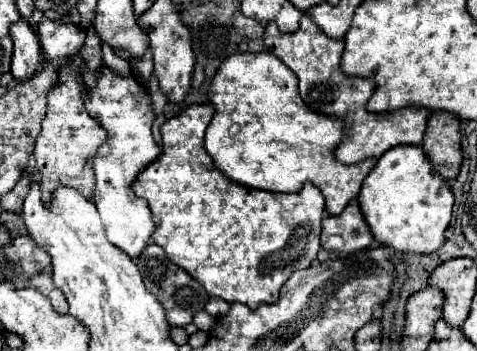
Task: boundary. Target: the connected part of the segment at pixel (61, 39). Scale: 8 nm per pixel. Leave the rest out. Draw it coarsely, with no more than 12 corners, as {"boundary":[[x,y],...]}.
{"boundary":[[38,22],[38,38],[48,58],[76,54],[86,30],[80,24]]}

